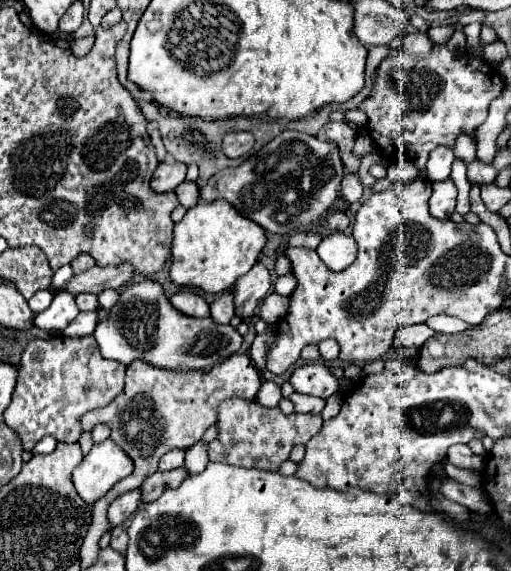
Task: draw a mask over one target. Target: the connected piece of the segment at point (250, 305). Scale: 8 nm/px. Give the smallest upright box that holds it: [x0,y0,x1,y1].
[231,263,271,319]

